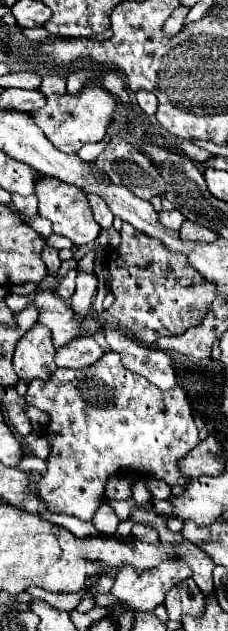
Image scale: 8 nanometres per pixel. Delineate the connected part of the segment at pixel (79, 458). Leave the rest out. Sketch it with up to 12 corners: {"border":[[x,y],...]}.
{"border":[[117,352],[31,380],[53,514],[91,520],[115,472],[187,486],[183,388]]}

